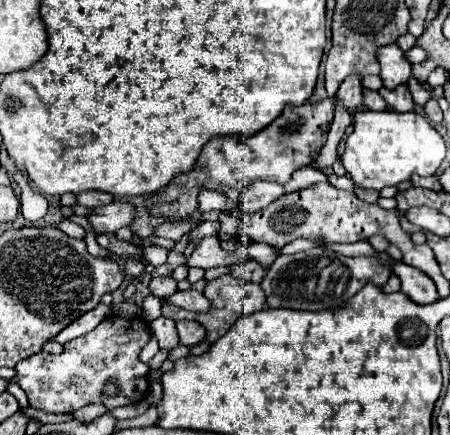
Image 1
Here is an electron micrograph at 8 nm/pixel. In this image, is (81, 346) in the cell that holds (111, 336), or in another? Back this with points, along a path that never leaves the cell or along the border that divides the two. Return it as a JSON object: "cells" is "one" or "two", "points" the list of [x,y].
{"cells":"one","points":[[96,341]]}

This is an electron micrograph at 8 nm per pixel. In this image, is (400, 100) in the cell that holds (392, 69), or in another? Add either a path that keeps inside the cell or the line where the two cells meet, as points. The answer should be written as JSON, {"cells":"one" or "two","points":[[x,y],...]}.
{"cells":"two","points":[[383,86],[387,87],[388,89],[395,89],[396,87],[401,86],[401,84],[408,82]]}

